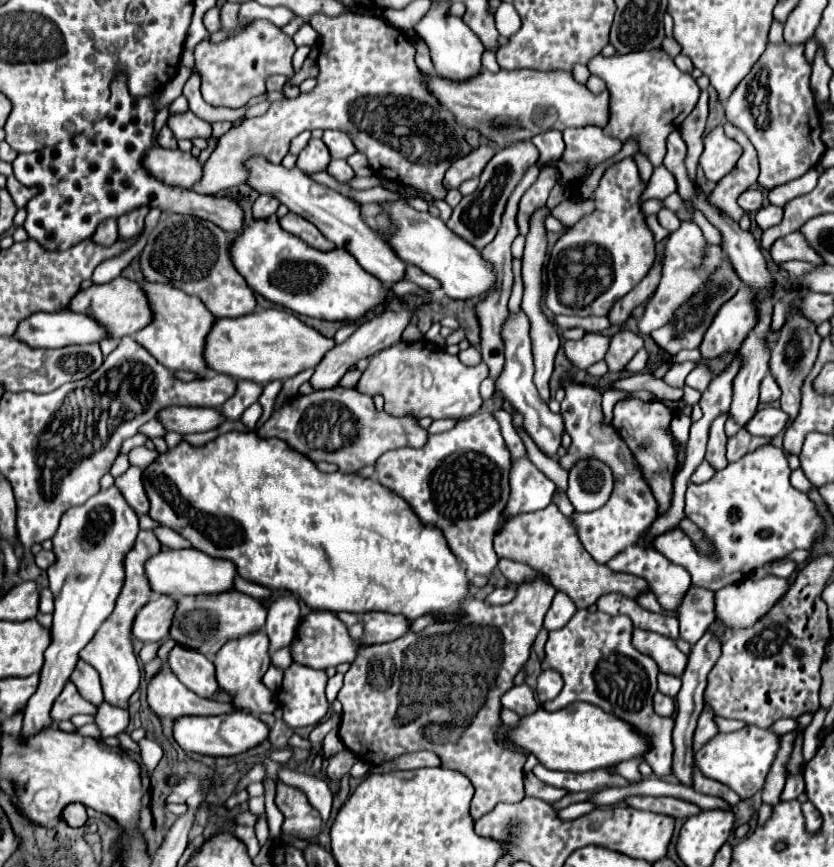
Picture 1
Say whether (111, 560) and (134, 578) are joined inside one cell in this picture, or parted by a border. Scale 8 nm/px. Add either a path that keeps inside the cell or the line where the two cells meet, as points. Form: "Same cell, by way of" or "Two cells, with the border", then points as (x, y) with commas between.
Two cells, with the border (103, 623), (116, 608), (117, 598), (121, 595), (121, 590), (124, 588), (125, 556), (128, 556), (129, 550), (135, 545), (140, 530)

